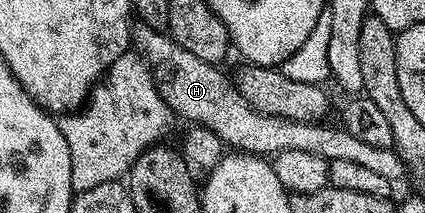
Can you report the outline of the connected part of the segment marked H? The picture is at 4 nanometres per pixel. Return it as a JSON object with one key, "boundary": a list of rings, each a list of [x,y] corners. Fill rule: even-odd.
{"boundary":[[[142,22],[132,23],[131,48],[150,70],[159,87],[160,98],[171,108],[176,117],[191,120],[192,125],[213,130],[223,139],[224,145],[233,147],[243,154],[274,154],[285,150],[305,150],[325,158],[328,162],[354,162],[365,166],[376,174],[381,174],[392,189],[399,190],[403,179],[409,175],[407,163],[399,157],[394,148],[377,150],[377,146],[368,146],[353,138],[341,126],[330,128],[327,122],[308,122],[305,120],[282,120],[279,116],[267,116],[258,112],[249,102],[241,98],[236,89],[219,73],[220,69],[209,62],[201,62],[194,54],[189,54],[177,41],[168,39],[163,44],[164,33],[158,28],[150,28]]]}

